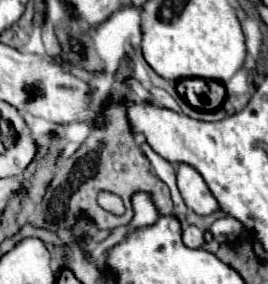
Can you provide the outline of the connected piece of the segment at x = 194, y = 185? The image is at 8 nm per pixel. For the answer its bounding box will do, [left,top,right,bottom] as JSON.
[178,165,218,215]

